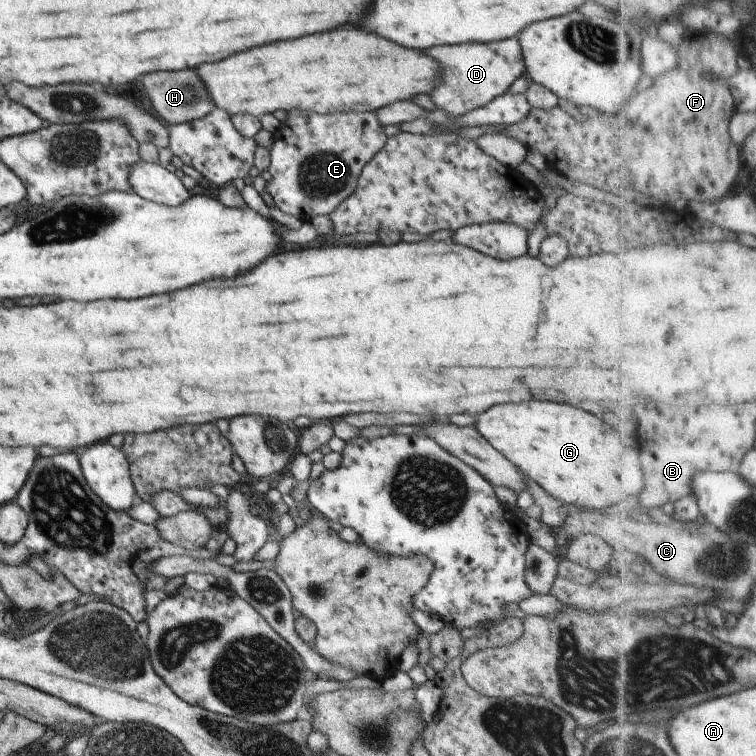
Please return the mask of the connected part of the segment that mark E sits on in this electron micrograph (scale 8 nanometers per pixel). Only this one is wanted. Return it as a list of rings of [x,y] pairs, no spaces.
[[[288,110],[285,120],[272,134],[267,168],[271,179],[266,182],[265,189],[275,207],[303,223],[313,216],[328,215],[355,190],[361,168],[381,150],[385,140],[383,127],[373,112],[322,115]]]

